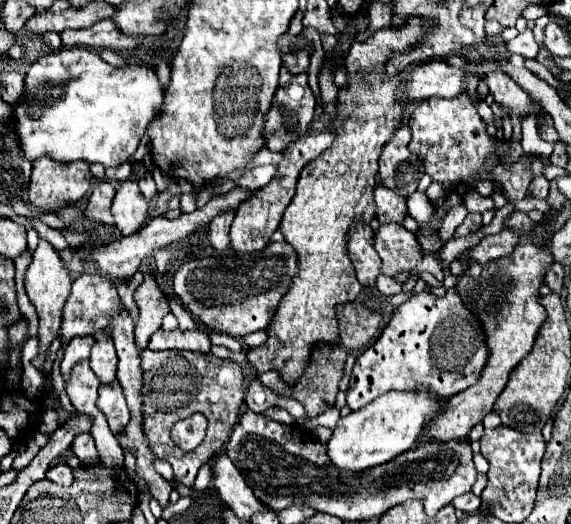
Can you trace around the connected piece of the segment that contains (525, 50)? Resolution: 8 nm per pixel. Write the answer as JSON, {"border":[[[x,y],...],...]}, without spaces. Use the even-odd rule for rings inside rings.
{"border":[[[529,28],[517,35],[517,38],[513,38],[511,42],[507,42],[507,49],[512,51],[512,54],[520,54],[528,59],[536,59],[539,51],[533,32]],[[519,40],[521,40],[521,44],[519,44]]]}

